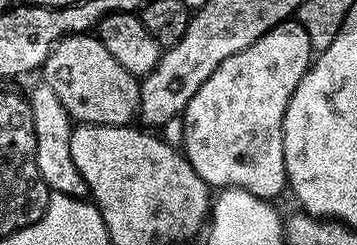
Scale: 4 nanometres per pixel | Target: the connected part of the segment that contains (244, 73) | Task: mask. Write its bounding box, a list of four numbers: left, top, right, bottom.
[182,19,314,199]

